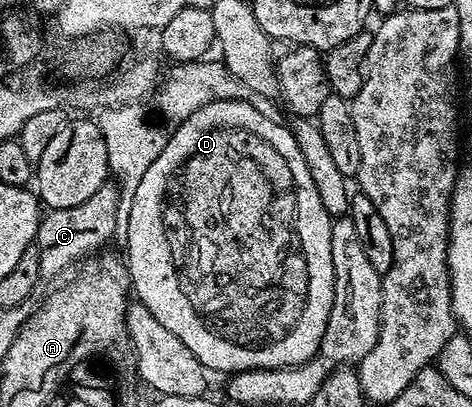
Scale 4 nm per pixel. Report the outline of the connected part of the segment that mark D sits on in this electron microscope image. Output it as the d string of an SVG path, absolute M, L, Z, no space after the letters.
M237 99L234 101L214 101L210 105L204 105L202 109L198 109L194 113L190 113L190 117L186 117L186 121L179 123L172 136L166 141L162 153L158 153L158 157L154 157L154 165L150 165L150 169L146 169L142 181L138 181L138 193L134 193L134 201L130 205L130 225L126 232L126 238L128 238L126 262L128 276L132 278L131 290L134 292L135 298L144 303L146 309L150 309L150 313L154 313L154 317L158 317L158 321L162 321L162 325L166 325L166 329L170 329L170 333L174 333L174 337L178 337L178 341L182 341L182 345L186 345L186 349L190 349L190 353L194 353L194 357L198 357L200 364L209 372L278 371L283 367L297 367L316 356L316 351L320 348L322 341L322 333L326 333L326 321L330 321L330 305L334 301L334 257L330 257L332 221L333 216L326 213L322 201L318 198L318 189L314 189L310 169L306 169L306 160L302 157L302 149L298 149L298 141L294 141L291 130L285 124L283 127L280 121L276 119L262 117L262 113L258 113L258 109L254 109L254 105L249 103L243 103Z

